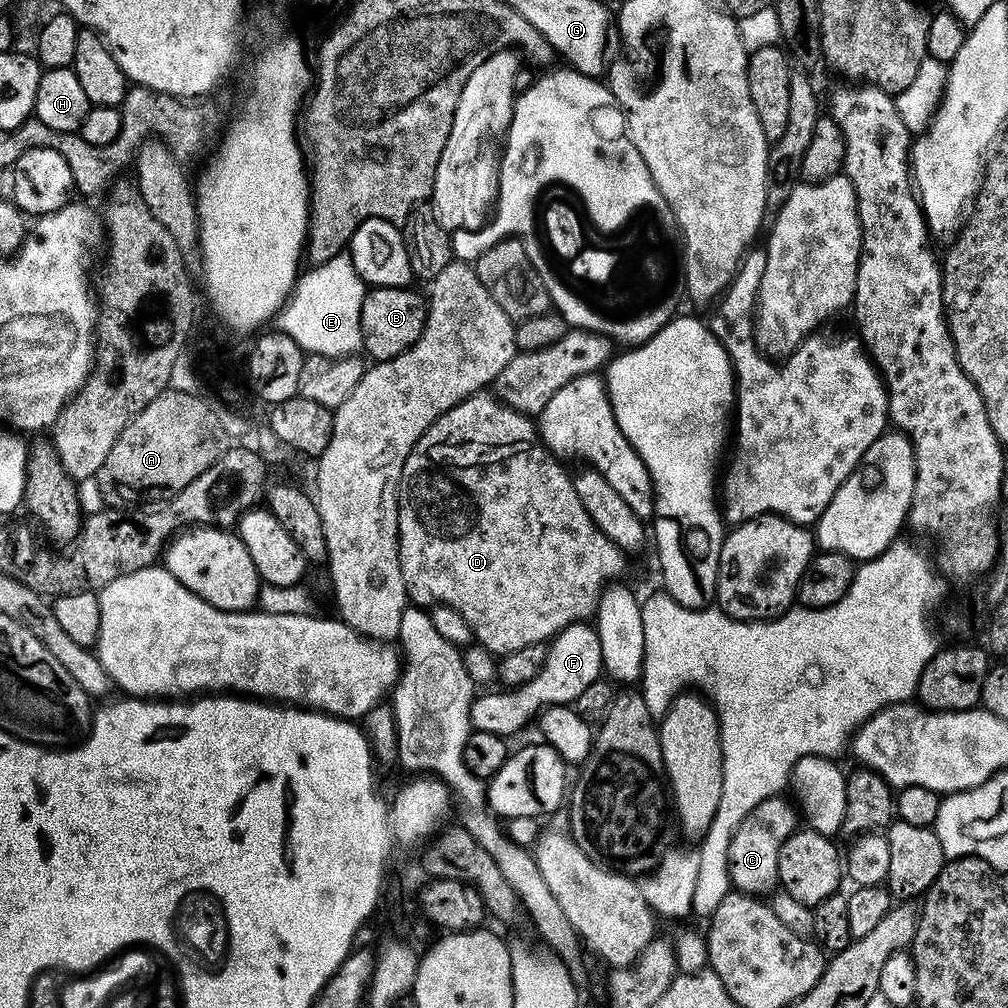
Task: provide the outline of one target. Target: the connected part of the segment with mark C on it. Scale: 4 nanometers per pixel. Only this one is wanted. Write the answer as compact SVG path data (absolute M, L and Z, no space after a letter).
M778 795L758 802L758 806L754 806L754 810L742 818L738 830L734 830L728 851L728 869L735 891L760 898L765 895L763 892L771 893L777 887L778 854L786 838L798 828L797 805L791 799L784 799L783 795Z

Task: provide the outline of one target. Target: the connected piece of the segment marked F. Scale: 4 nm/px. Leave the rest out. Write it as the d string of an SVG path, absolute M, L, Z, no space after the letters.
M586 622L572 624L557 633L549 643L546 662L528 683L494 694L477 695L472 701L470 718L475 731L512 737L542 710L550 706L571 705L603 673L601 642L596 629Z

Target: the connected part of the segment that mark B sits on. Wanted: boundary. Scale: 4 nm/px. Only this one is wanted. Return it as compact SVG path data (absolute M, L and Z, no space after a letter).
M372 286L364 293L360 311L360 329L362 330L362 348L369 352L373 361L393 360L405 352L418 338L424 329L428 317L428 306L425 297L407 288L381 288Z

